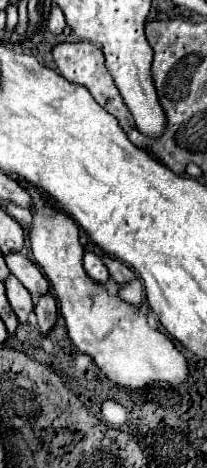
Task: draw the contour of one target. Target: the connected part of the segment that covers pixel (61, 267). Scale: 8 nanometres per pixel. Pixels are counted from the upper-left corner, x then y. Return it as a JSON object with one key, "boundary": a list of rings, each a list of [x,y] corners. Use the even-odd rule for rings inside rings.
{"boundary":[[[43,202],[43,208],[33,210],[29,242],[35,262],[49,278],[59,300],[69,338],[81,352],[95,360],[97,368],[109,380],[127,388],[145,388],[151,382],[167,382],[175,386],[187,380],[187,360],[173,342],[159,330],[149,328],[145,314],[137,306],[121,302],[119,296],[109,296],[105,286],[95,284],[85,274],[79,228],[73,218],[55,210],[49,202]],[[115,326],[119,326],[119,332],[111,332]]]}

